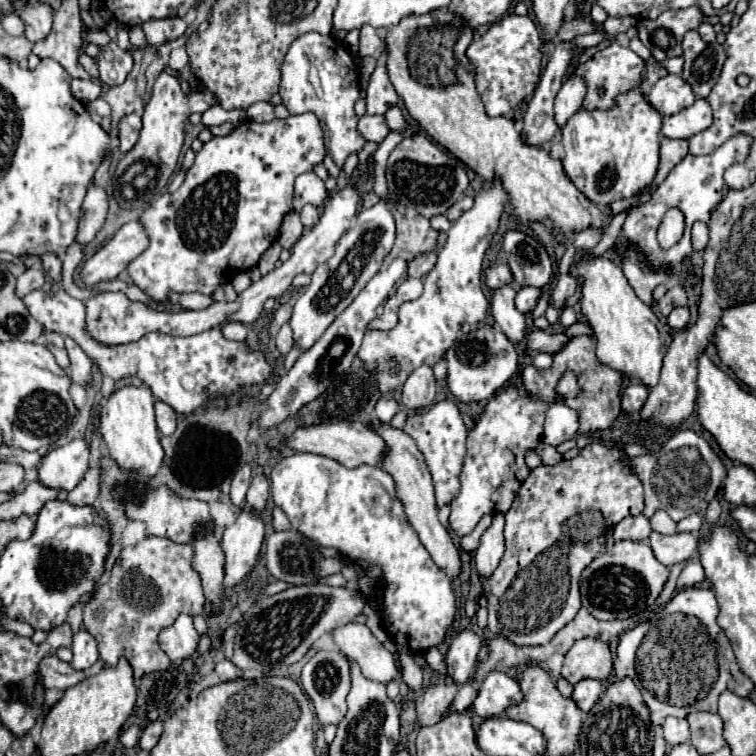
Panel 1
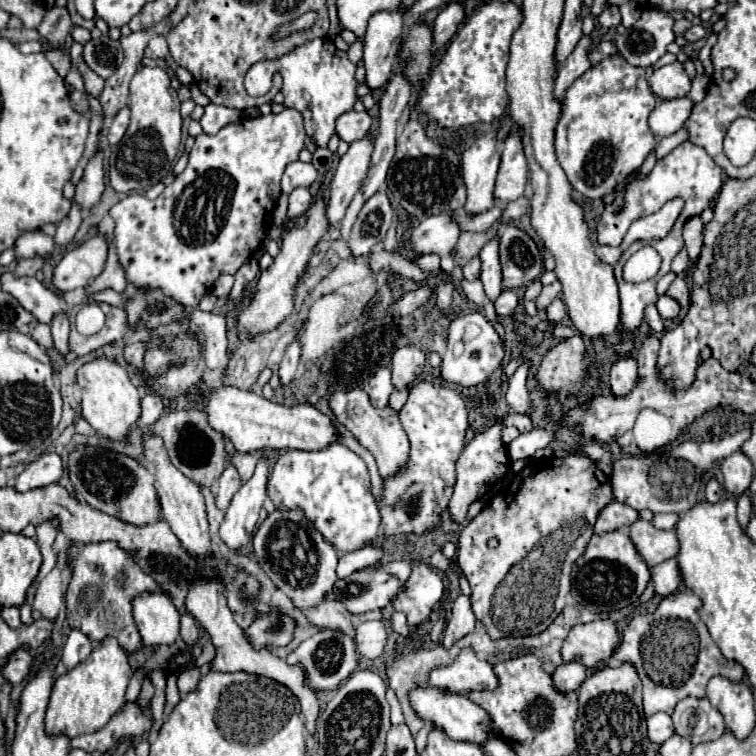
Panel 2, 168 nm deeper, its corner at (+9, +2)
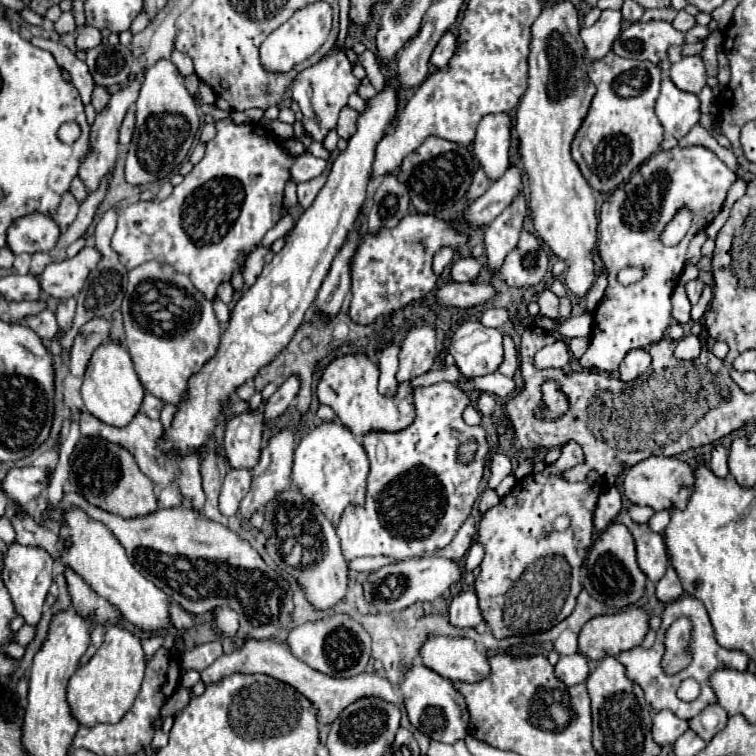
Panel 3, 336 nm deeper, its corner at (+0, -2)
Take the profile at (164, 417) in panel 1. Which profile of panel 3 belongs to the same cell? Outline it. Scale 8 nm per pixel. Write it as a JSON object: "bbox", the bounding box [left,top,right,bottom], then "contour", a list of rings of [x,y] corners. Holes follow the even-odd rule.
{"bbox":[141,394,163,420],"contour":[[[145,394],[143,402],[141,402],[141,412],[145,412],[145,414],[147,414],[149,418],[153,418],[153,420],[159,420],[161,406],[163,406],[163,402],[161,402],[157,396],[153,396],[153,394]]]}

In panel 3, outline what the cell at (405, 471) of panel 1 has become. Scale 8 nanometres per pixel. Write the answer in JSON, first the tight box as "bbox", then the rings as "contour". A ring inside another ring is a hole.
{"bbox":[317,352,415,436],"contour":[[[359,352],[345,354],[339,358],[333,358],[323,370],[319,384],[317,384],[317,398],[321,404],[333,408],[337,418],[353,434],[363,436],[369,430],[399,432],[405,426],[409,426],[415,418],[411,382],[401,382],[393,396],[383,396],[377,390],[377,380],[379,380],[379,366],[367,354],[359,354]],[[343,398],[349,398],[347,410],[343,410]]]}

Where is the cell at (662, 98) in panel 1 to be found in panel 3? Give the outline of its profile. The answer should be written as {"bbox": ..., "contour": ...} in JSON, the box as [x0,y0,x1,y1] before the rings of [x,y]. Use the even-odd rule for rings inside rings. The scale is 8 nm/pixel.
{"bbox":[671,56,707,94],"contour":[[[685,56],[681,62],[671,66],[671,80],[677,88],[699,94],[703,86],[707,84],[707,74],[705,74],[705,64],[701,56]]]}

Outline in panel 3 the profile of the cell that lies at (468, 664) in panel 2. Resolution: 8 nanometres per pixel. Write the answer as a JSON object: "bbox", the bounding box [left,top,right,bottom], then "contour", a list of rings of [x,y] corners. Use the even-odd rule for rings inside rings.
{"bbox":[421,636,489,682],"contour":[[[429,636],[421,646],[421,662],[449,680],[479,682],[489,674],[489,662],[471,638]]]}

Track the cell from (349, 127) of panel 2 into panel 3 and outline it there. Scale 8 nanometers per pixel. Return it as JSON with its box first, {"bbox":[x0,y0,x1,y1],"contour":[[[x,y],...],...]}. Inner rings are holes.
{"bbox":[337,106,357,140],"contour":[[[345,106],[341,112],[339,112],[339,122],[337,122],[337,134],[345,140],[349,140],[349,136],[355,132],[355,124],[357,124],[357,112],[349,106]]]}

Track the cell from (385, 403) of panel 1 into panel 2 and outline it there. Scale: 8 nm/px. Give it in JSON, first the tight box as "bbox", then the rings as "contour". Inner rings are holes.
{"bbox":[368,366,394,408],"contour":[[[382,366],[372,378],[370,378],[370,384],[368,384],[368,396],[370,396],[370,402],[372,406],[376,408],[384,408],[388,406],[388,398],[392,394],[394,386],[390,382],[390,368]]]}

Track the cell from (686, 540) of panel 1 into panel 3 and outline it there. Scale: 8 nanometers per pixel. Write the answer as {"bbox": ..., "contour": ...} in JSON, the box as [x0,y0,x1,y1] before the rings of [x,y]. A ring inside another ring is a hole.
{"bbox":[623,514,669,582],"contour":[[[623,514],[623,524],[631,530],[635,538],[639,568],[651,582],[659,582],[669,566],[663,536],[651,532],[647,524],[635,524],[627,514]]]}

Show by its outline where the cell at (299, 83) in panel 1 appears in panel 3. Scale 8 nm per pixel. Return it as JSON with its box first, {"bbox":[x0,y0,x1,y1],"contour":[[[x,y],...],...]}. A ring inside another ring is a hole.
{"bbox":[293,52,361,142],"contour":[[[337,52],[329,58],[321,58],[321,62],[317,62],[315,66],[303,70],[293,80],[293,100],[299,104],[299,108],[303,112],[305,130],[311,132],[313,140],[323,142],[327,132],[337,126],[339,110],[343,106],[347,106],[349,94],[357,92],[359,84],[361,84],[361,80],[357,80],[353,76],[353,66],[351,66],[351,62],[347,60],[347,56],[343,52]]]}

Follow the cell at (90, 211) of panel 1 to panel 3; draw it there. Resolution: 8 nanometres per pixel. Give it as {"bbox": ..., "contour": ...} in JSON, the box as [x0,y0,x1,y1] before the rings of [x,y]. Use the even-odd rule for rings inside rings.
{"bbox":[79,70,145,192],"contour":[[[145,70],[137,72],[137,74],[133,76],[133,80],[131,80],[125,88],[121,88],[121,90],[115,92],[115,94],[111,94],[107,106],[103,108],[103,112],[97,114],[97,118],[95,118],[95,122],[93,122],[93,126],[91,126],[89,154],[85,154],[85,158],[81,160],[81,170],[79,170],[81,182],[83,182],[91,192],[97,190],[101,178],[113,168],[113,164],[115,164],[115,160],[117,160],[117,134],[119,134],[119,126],[121,126],[121,122],[123,122],[123,118],[125,118],[127,108],[129,108],[129,106],[137,100],[137,96],[139,96],[139,88],[141,88],[143,76],[145,76]]]}

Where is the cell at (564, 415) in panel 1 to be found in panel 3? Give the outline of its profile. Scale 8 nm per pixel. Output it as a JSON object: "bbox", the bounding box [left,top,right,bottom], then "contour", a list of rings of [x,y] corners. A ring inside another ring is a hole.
{"bbox":[455,372,517,398],"contour":[[[499,372],[481,376],[481,378],[465,378],[465,376],[461,376],[455,382],[455,386],[465,390],[465,392],[489,392],[489,394],[497,394],[501,398],[509,398],[517,390],[513,378],[507,378],[507,376],[499,374]]]}

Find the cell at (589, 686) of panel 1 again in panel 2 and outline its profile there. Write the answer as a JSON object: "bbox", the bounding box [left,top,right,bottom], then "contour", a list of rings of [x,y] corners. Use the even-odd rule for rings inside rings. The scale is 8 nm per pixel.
{"bbox":[552,662,586,694],"contour":[[[578,662],[562,664],[552,674],[552,680],[554,680],[556,690],[560,690],[564,694],[566,692],[578,692],[580,682],[584,682],[584,678],[586,678],[586,668],[582,664],[578,664]]]}

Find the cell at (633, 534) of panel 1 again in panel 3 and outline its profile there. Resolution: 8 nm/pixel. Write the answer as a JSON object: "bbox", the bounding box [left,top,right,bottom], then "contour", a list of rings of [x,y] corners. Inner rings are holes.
{"bbox":[593,486,621,532],"contour":[[[611,486],[607,492],[597,498],[597,510],[593,516],[593,526],[597,532],[603,532],[609,524],[615,522],[615,516],[621,510],[621,494],[617,492],[615,486]]]}

